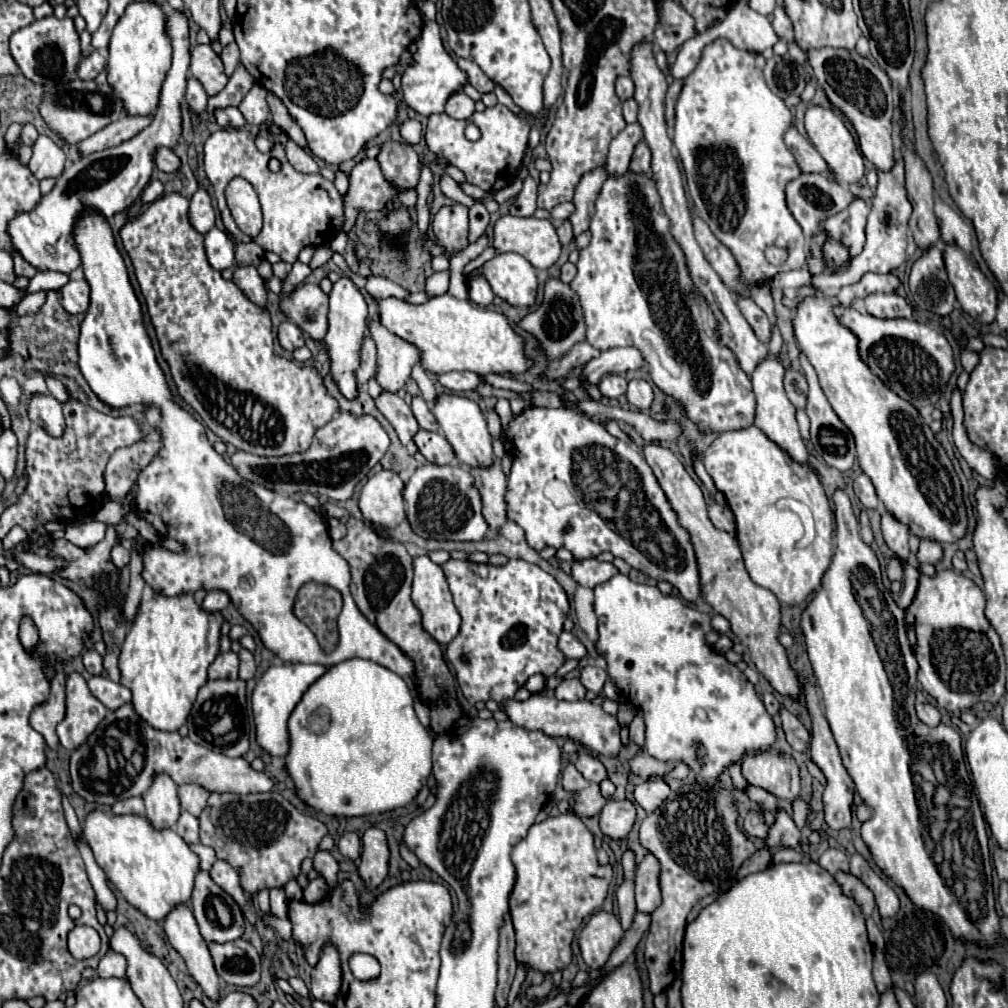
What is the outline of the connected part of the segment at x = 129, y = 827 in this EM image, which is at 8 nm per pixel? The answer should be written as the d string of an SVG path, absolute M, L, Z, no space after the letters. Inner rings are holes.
M92 810L82 822L80 838L92 848L94 858L108 880L148 918L162 922L176 904L190 900L200 860L174 830L156 830L146 816L138 814L118 816Z

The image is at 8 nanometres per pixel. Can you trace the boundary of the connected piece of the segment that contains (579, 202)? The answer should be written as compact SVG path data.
M598 166L590 172L586 172L578 186L576 186L576 192L574 192L574 212L570 216L570 222L572 222L572 228L574 228L574 236L578 236L580 232L588 230L590 226L590 218L594 214L594 200L598 198L600 194L600 188L602 188L602 182L608 178L606 174L606 166Z

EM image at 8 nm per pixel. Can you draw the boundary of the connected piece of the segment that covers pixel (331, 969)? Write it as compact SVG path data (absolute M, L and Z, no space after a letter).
M324 952L318 964L312 968L312 996L324 1002L334 1002L342 982L340 972L340 956L338 952Z

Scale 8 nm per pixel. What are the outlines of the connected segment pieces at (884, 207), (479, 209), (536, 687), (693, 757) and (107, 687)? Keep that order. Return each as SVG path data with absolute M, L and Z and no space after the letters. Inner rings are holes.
M902 158L896 160L894 170L882 174L878 172L878 188L876 194L872 198L872 212L868 216L868 226L866 226L866 244L864 250L850 262L850 270L846 270L846 274L802 274L802 268L798 270L790 270L784 274L778 274L770 280L770 286L774 288L782 288L786 294L802 288L802 284L810 284L814 288L818 288L826 298L830 298L830 294L838 292L838 288L842 286L850 286L860 282L860 278L866 272L876 272L876 274L890 274L894 272L900 264L904 264L906 260L906 232L908 232L908 218L912 214L912 206L906 198L906 188L904 188L904 162Z
M476 202L474 206L470 206L470 234L468 234L468 242L474 244L478 242L478 238L484 234L486 226L488 226L488 210L484 208L484 204Z
M534 674L534 676L526 682L524 688L530 690L530 694L540 694L540 692L546 688L546 678L544 678L542 674Z
M622 574L598 584L594 596L600 632L596 650L608 662L608 676L644 712L646 752L650 756L658 760L682 760L691 771L709 781L718 779L728 764L742 760L744 754L772 746L776 728L754 686L734 664L710 650L704 642L704 634L712 630L708 614L684 606L676 596L664 596L656 586L636 584Z
M104 674L92 676L92 678L88 680L88 688L90 688L90 692L92 692L106 708L110 708L110 710L116 710L118 706L130 702L130 698L132 698L132 692L130 692L126 686L122 686L122 684L118 684L118 682L112 682L112 680L110 680L108 676L104 676Z

